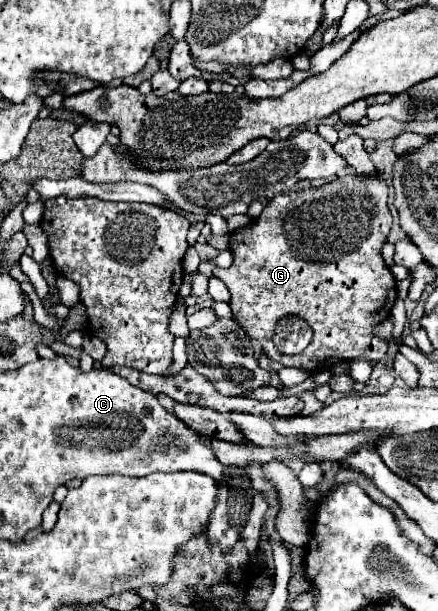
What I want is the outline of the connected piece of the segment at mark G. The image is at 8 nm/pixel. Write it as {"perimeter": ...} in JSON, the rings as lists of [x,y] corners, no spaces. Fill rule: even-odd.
{"perimeter":[[[342,176],[342,178],[338,178],[334,182],[328,182],[324,186],[318,186],[318,188],[304,188],[304,190],[298,190],[298,192],[276,194],[256,220],[250,220],[246,226],[242,226],[240,230],[230,234],[230,252],[234,256],[234,264],[226,270],[224,268],[214,268],[214,276],[220,278],[230,290],[232,318],[238,322],[238,326],[246,332],[246,336],[250,340],[258,340],[262,344],[262,350],[270,360],[276,360],[282,366],[296,366],[296,368],[304,368],[308,372],[320,372],[320,370],[330,370],[336,362],[356,360],[360,356],[366,356],[372,362],[380,362],[380,360],[386,358],[388,344],[384,340],[380,340],[378,336],[374,336],[374,332],[372,332],[376,324],[380,324],[382,320],[386,320],[390,316],[390,310],[392,310],[394,300],[398,296],[396,294],[396,280],[394,280],[390,268],[384,264],[384,260],[380,256],[380,244],[386,244],[386,238],[390,234],[390,226],[392,226],[392,214],[386,206],[386,198],[388,198],[388,186],[382,180],[382,176],[366,176],[366,178],[362,178],[362,176]],[[286,316],[304,318],[310,324],[310,328],[314,330],[314,338],[312,338],[310,346],[304,352],[294,354],[294,356],[286,356],[286,354],[278,352],[278,348],[272,342],[274,326],[278,324],[278,320],[282,320]]]}

